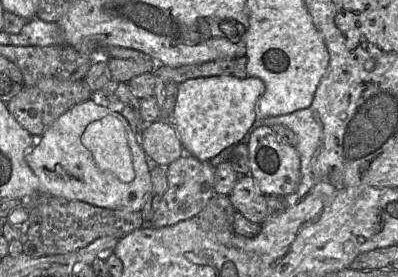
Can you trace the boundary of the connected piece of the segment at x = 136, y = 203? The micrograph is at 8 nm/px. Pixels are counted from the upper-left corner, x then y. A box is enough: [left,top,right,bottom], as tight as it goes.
[25,99,151,211]

